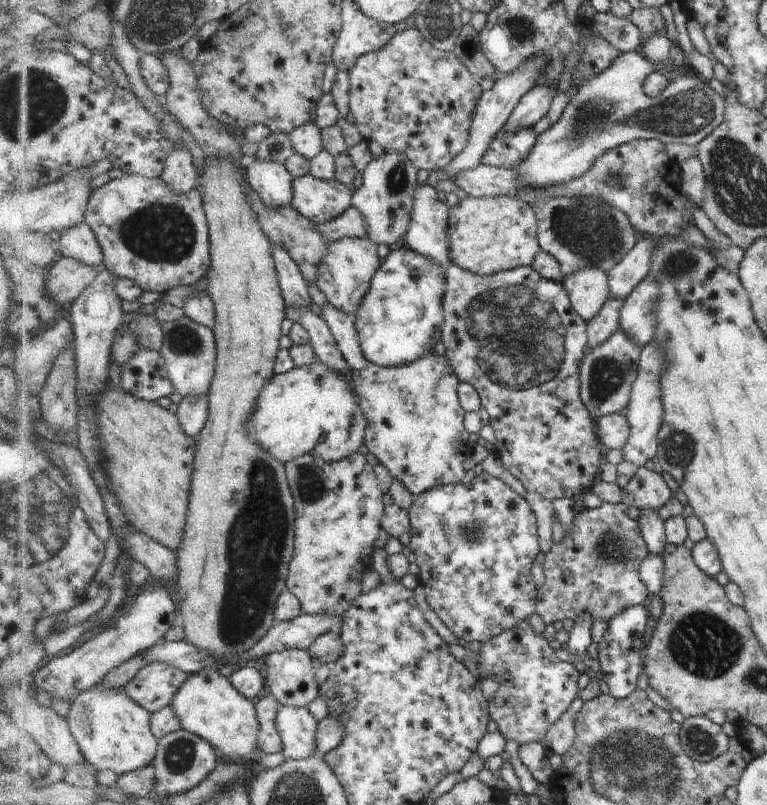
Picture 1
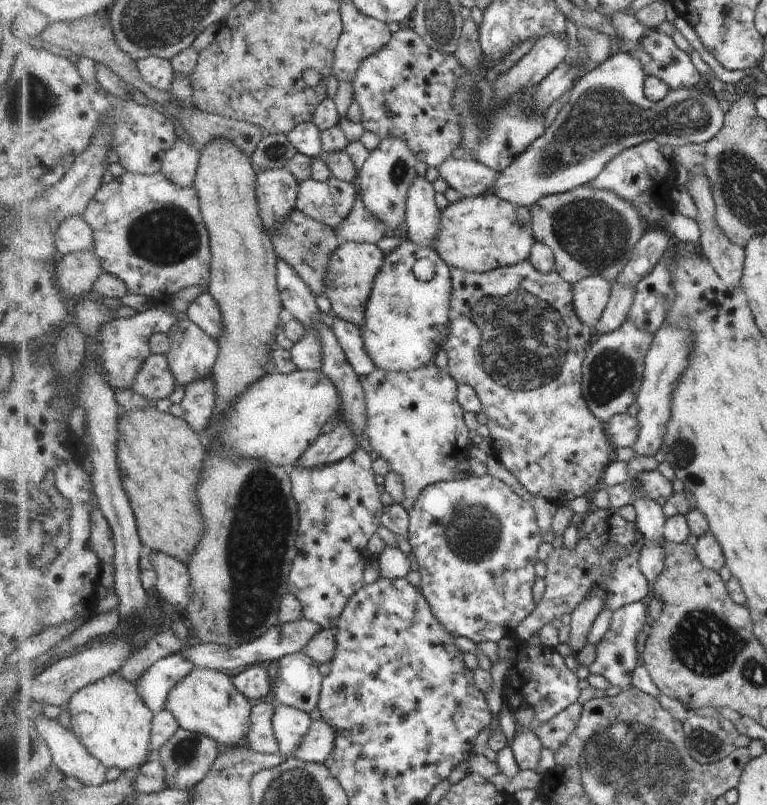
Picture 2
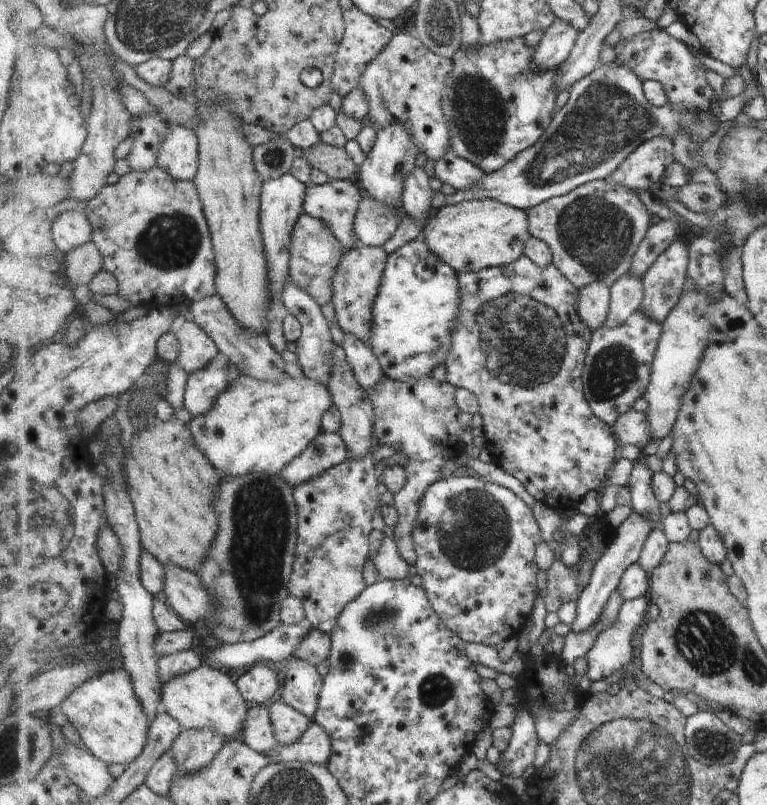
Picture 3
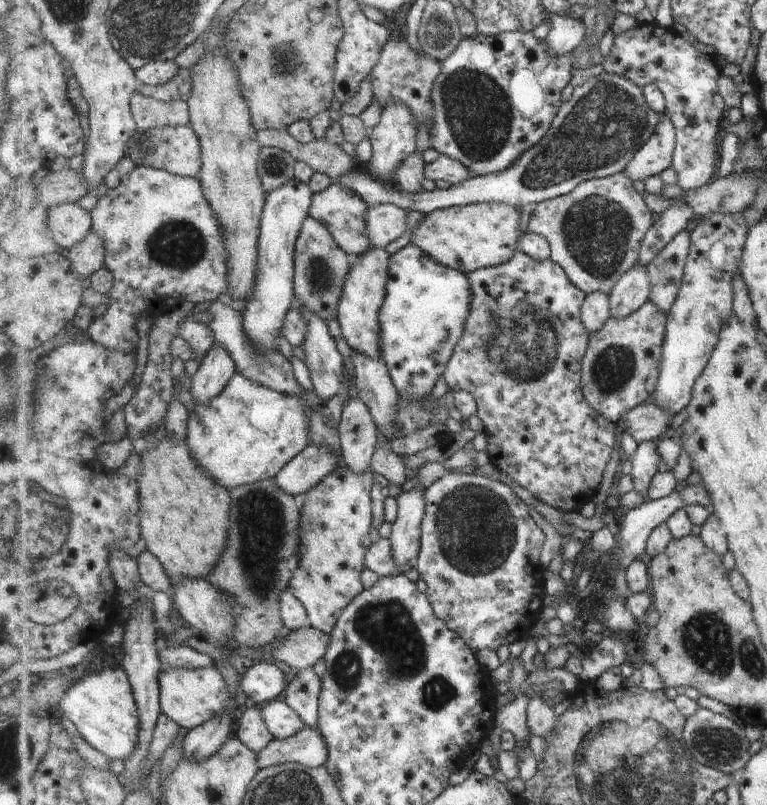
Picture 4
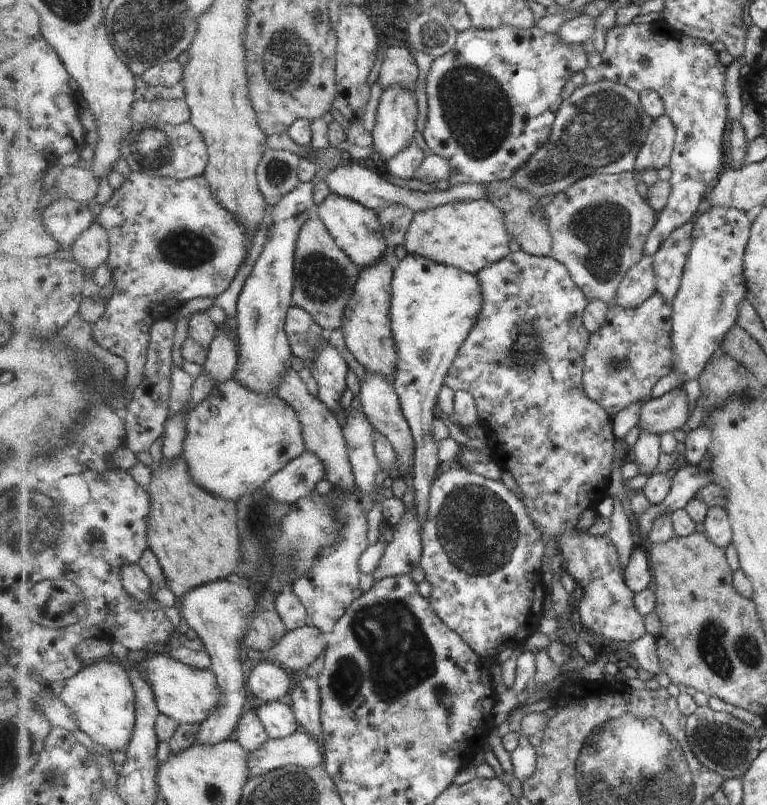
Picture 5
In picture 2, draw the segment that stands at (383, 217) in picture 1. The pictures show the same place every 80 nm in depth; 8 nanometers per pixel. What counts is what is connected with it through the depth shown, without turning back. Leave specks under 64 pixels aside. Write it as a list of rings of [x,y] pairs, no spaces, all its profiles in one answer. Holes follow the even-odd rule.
[[[401,137],[380,139],[376,149],[370,152],[357,178],[359,198],[387,228],[388,235],[398,234],[407,220],[408,192],[417,178],[417,154]]]

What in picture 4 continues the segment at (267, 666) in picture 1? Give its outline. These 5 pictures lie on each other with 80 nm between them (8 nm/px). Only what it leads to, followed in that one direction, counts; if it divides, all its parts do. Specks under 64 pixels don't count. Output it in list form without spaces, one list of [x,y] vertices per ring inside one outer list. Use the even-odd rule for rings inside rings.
[[[312,668],[298,671],[286,688],[285,701],[311,728],[318,729],[322,678]]]

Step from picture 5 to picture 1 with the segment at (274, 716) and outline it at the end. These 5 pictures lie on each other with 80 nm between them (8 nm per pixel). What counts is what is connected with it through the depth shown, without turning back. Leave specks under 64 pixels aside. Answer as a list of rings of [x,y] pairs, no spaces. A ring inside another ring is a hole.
[[[281,705],[276,718],[284,742],[281,754],[286,759],[315,756],[318,724],[319,721],[307,708]]]

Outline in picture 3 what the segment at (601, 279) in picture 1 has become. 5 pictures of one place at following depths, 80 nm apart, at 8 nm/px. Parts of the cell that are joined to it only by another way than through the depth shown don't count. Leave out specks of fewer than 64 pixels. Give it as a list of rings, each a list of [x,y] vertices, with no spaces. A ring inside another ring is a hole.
[[[597,281],[580,290],[580,317],[593,331],[606,324],[611,299],[610,286],[603,284],[601,281]]]

